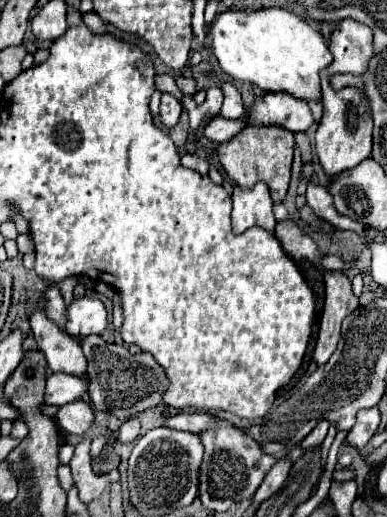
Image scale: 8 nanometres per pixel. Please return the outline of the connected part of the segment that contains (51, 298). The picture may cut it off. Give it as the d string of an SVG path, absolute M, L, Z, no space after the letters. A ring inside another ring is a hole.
M51 286L47 292L45 292L45 310L49 314L49 318L61 328L65 330L65 302L63 302L63 296L61 296L61 290L59 286Z

